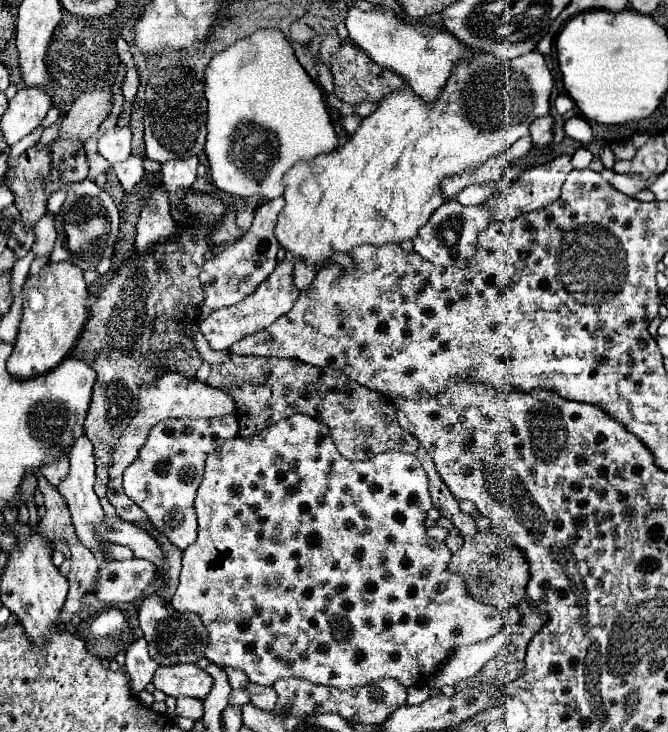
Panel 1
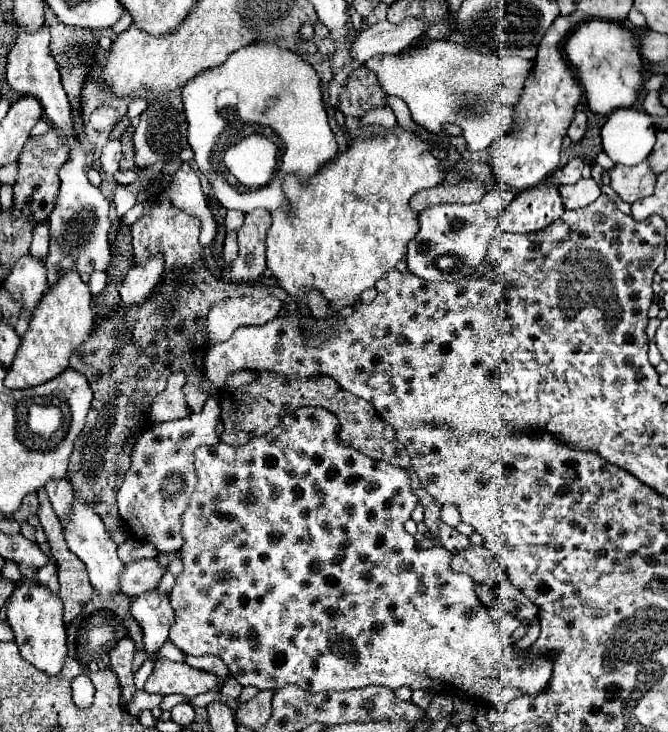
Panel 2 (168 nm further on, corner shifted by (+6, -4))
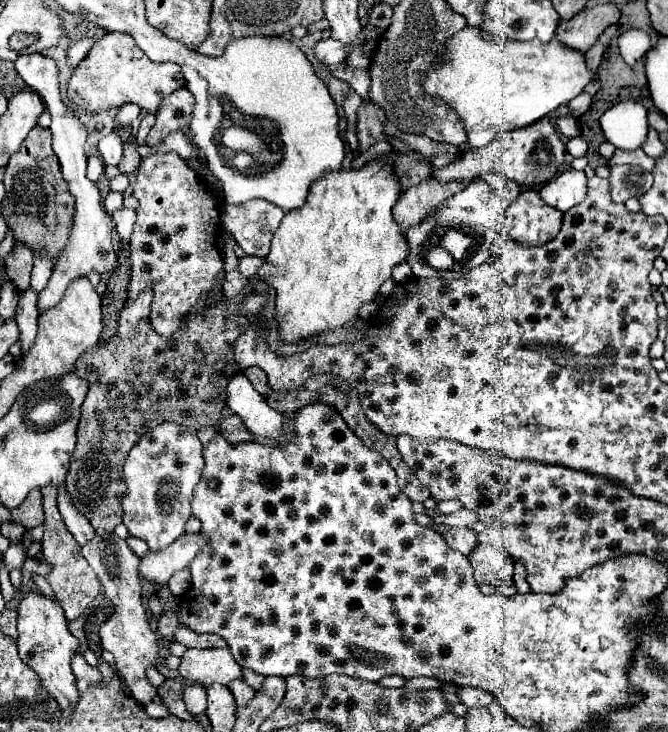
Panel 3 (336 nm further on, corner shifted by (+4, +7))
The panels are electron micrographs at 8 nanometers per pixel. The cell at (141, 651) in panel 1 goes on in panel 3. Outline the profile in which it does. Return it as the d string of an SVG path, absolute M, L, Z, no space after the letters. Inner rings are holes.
M96 530L94 538L84 544L84 558L94 568L96 576L104 586L106 598L114 602L114 616L100 626L100 638L104 650L112 652L116 658L116 670L126 682L132 698L146 706L156 696L156 688L146 678L146 668L158 662L158 636L150 630L146 610L142 606L142 588L138 578L140 558L128 548L126 540L118 538L114 532Z

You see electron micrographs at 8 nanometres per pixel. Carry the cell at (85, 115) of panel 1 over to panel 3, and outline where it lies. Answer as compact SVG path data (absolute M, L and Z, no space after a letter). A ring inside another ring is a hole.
M34 126L20 150L10 158L4 176L6 198L2 202L2 214L8 228L12 228L16 242L26 242L32 250L46 250L52 256L52 262L56 262L58 252L68 240L74 200L68 192L68 184L62 178L50 138L52 134L46 128Z

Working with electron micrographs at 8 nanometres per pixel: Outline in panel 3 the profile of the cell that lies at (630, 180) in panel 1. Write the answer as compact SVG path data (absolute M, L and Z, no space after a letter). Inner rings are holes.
M564 170L560 176L552 178L548 184L540 188L540 196L550 206L566 212L572 206L580 204L586 196L586 174L578 170Z

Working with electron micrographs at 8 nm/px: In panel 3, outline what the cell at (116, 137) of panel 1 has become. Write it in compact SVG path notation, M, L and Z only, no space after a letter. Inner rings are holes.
M110 132L108 136L104 136L98 144L100 156L104 160L106 166L116 166L122 160L122 140L116 132Z

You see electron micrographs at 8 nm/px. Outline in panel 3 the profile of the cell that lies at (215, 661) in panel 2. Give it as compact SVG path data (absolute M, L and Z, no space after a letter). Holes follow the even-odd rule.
M184 626L174 632L174 640L186 648L226 648L226 640L216 634L196 634Z

